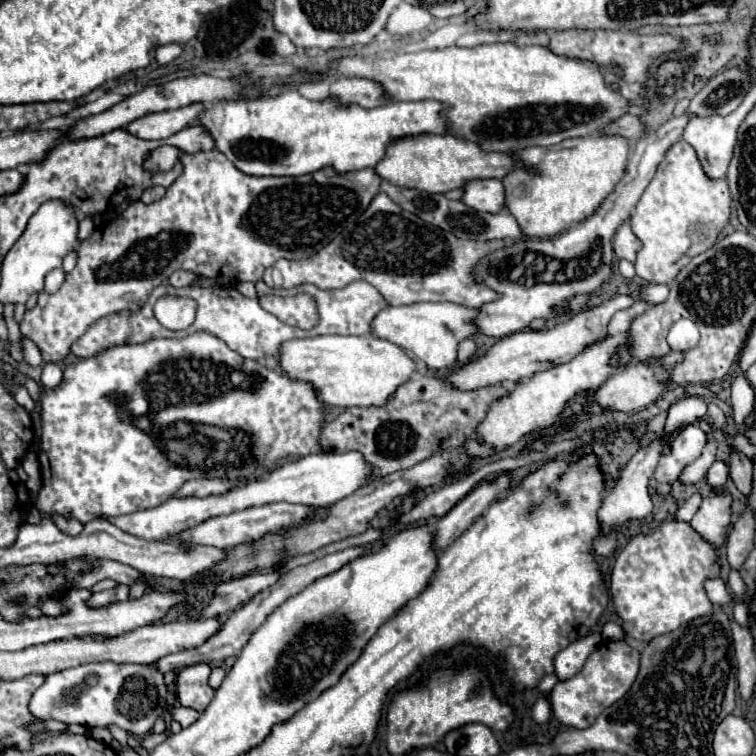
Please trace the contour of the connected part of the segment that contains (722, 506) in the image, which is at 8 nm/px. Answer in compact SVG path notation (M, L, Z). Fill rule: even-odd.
M727 491L711 493L711 497L705 497L701 501L699 511L691 519L693 529L715 549L721 547L727 535L727 527L731 523L731 503L733 497Z

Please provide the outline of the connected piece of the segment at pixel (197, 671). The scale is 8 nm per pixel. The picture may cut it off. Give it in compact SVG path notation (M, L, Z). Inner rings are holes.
M199 663L199 665L185 667L179 671L177 693L179 693L181 705L193 707L199 713L207 709L207 705L211 703L215 695L215 691L207 683L209 675L211 675L211 667L207 663Z

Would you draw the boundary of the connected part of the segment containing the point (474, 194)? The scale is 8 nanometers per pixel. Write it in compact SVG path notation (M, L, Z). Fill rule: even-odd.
M477 179L463 187L463 203L475 211L501 213L505 211L505 189L499 179Z

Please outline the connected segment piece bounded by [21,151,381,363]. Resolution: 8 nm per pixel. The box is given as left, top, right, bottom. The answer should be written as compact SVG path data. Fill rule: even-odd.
M221 151L181 155L181 163L185 167L183 173L159 201L149 205L143 201L131 203L117 219L97 227L93 235L79 245L79 263L65 275L65 283L59 291L39 291L37 307L25 311L21 333L39 347L45 363L63 361L65 355L71 353L73 341L77 341L97 319L121 309L137 311L151 291L167 283L169 275L177 269L193 271L199 277L233 275L237 281L257 283L263 271L277 259L303 259L313 255L343 231L349 215L361 215L365 207L369 207L381 183L375 167L349 173L337 173L333 167L325 167L325 171L301 177L253 177L239 171Z

